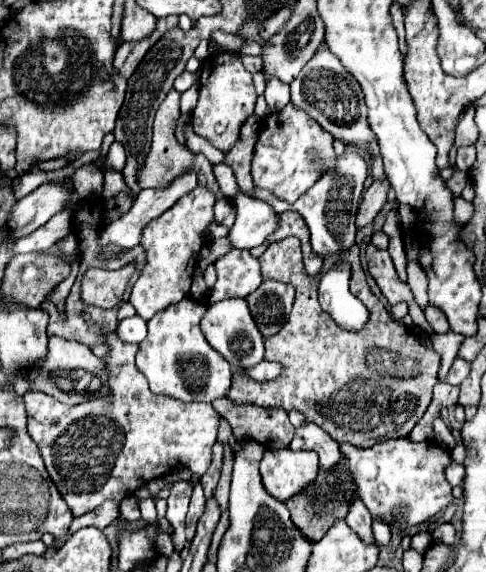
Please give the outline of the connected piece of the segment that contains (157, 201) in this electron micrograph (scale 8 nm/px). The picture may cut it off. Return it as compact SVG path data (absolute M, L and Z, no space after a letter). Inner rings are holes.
M188 168L186 172L182 172L180 176L176 176L170 184L166 184L164 188L146 188L144 192L140 192L140 194L136 196L132 208L130 208L124 216L120 216L118 220L114 220L114 222L110 222L108 226L102 228L102 232L100 232L100 246L106 248L110 242L116 244L118 250L124 250L124 248L130 250L130 248L138 246L138 244L140 244L142 230L146 228L146 224L148 224L150 220L154 220L156 216L164 214L168 208L172 208L184 194L192 192L192 190L196 188L196 182L198 182L198 180L196 180L196 170L194 170L194 168Z

